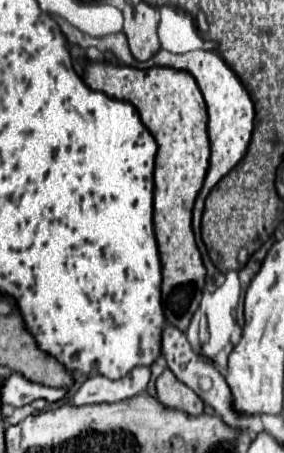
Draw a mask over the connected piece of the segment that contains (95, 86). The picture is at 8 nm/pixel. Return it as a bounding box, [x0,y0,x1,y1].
[83,61,211,331]

